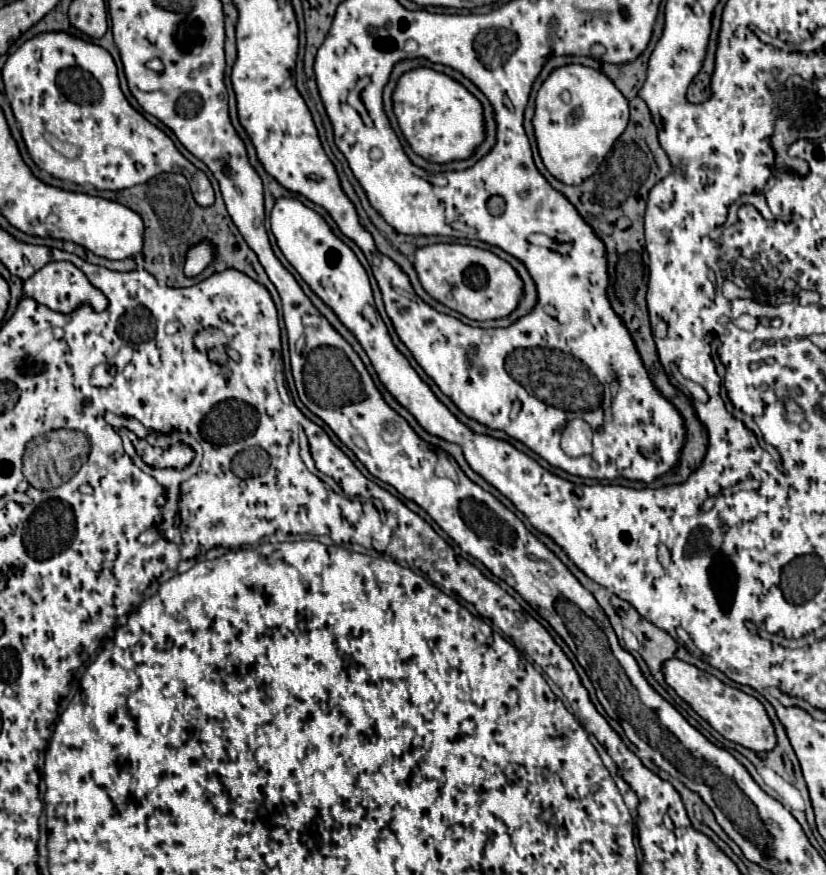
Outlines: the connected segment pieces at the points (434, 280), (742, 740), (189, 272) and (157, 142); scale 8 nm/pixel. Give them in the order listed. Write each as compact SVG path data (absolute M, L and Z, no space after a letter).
M445 243L427 245L417 249L413 265L429 295L475 321L507 317L517 309L523 297L523 281L519 273L495 253L479 247Z
M671 659L669 663L665 663L665 679L677 691L677 695L683 697L725 739L739 743L751 751L771 751L777 745L773 723L759 699L743 693L741 689L725 685L717 677L679 659Z
M203 241L197 247L191 247L187 253L187 261L185 261L185 275L187 277L199 275L211 261L213 261L213 251L209 243Z
M41 33L25 41L15 53L9 55L1 75L5 83L5 95L9 93L9 103L19 123L29 157L39 169L45 169L55 179L67 179L77 185L89 183L101 191L121 191L145 183L159 173L183 173L191 183L197 203L213 205L215 193L207 175L187 161L159 127L149 123L129 105L119 87L115 61L103 47L85 43L67 33Z

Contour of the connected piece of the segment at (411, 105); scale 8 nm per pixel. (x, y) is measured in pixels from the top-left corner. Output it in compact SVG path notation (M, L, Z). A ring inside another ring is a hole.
M415 67L399 77L393 91L393 113L411 149L437 165L469 159L487 135L481 101L449 75L429 67Z

